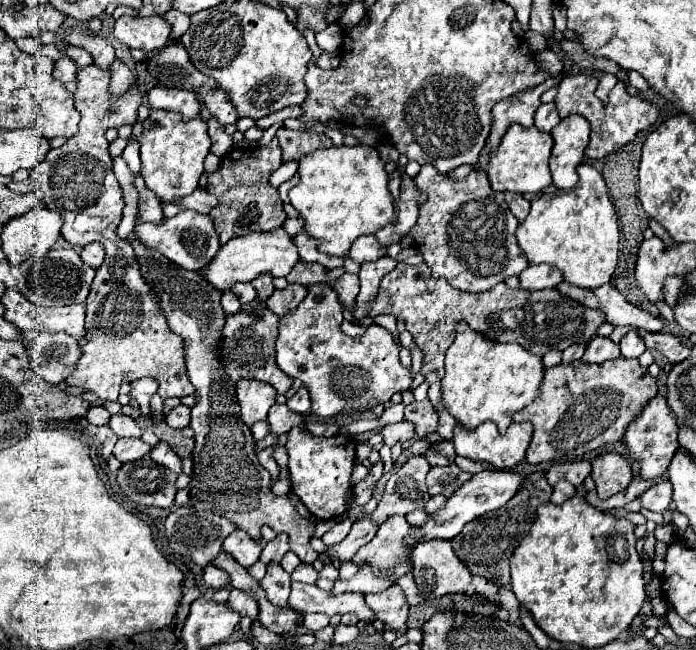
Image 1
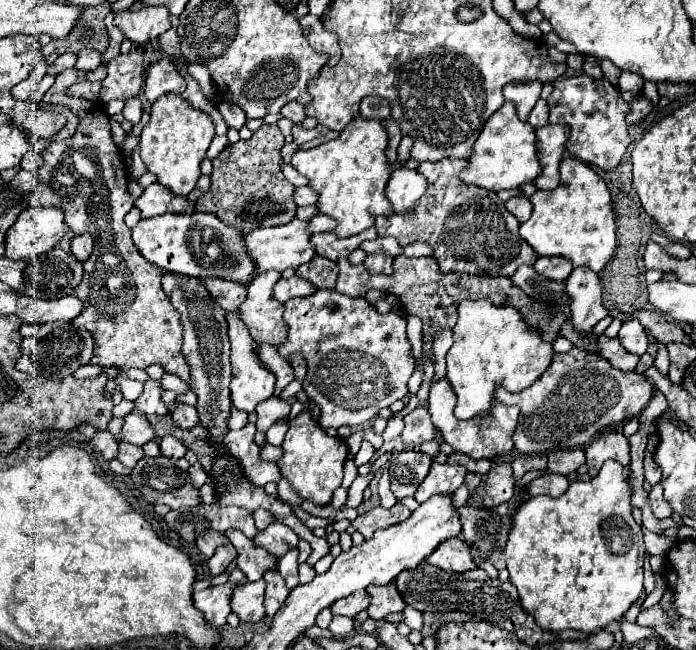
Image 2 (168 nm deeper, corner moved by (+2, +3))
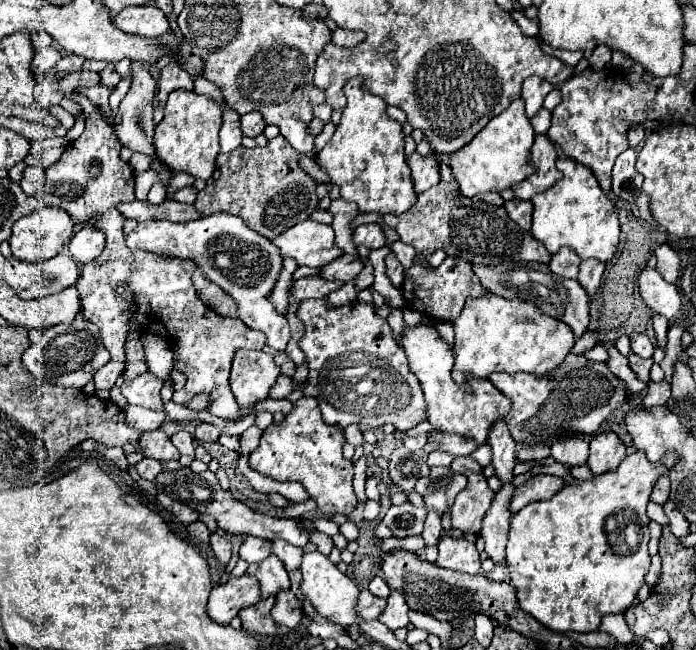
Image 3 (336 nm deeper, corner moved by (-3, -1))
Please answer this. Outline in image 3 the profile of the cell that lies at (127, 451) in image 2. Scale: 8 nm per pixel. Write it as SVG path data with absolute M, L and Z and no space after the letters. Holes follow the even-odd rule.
M144 457L144 459L136 465L136 469L138 469L138 475L140 475L142 479L148 479L148 481L154 483L156 475L162 471L162 465L160 465L160 461L154 461L154 459L150 459L150 457Z

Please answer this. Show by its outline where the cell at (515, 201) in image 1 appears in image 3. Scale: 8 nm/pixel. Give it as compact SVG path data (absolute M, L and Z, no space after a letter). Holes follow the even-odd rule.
M510 199L504 203L504 209L512 221L516 221L524 231L530 231L532 227L532 203L530 201Z

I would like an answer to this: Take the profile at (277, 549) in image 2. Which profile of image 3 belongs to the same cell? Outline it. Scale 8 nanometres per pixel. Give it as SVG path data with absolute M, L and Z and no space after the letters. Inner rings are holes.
M246 537L240 547L240 559L244 559L246 563L264 561L268 555L270 555L270 541L268 539Z

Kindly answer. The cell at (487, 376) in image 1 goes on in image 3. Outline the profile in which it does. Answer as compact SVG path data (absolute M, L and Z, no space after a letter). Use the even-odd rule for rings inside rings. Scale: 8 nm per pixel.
M484 295L468 299L462 313L452 321L454 327L454 381L466 387L466 373L488 377L494 371L544 375L558 367L574 345L572 329L554 317L544 315L534 301Z

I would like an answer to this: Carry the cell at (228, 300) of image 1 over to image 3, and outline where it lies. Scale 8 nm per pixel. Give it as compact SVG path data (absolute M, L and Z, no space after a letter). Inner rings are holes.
M238 351L232 361L230 387L240 409L250 409L266 399L278 375L280 367L274 363L272 355L264 351Z

